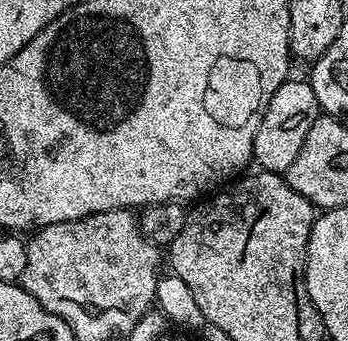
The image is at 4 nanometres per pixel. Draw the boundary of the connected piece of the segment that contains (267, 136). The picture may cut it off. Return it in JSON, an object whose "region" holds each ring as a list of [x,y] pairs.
{"region":[[[307,80],[283,81],[278,91],[274,91],[274,95],[268,100],[262,123],[258,127],[258,135],[254,135],[252,155],[255,164],[266,173],[287,174],[290,163],[294,163],[294,159],[298,159],[298,151],[302,151],[302,143],[306,143],[310,127],[314,127],[316,118],[321,116],[321,113],[318,95],[314,95]]]}

